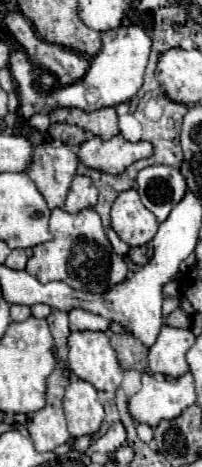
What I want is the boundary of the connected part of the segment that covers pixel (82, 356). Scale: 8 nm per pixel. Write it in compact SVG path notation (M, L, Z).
M72 332L70 366L72 374L90 382L96 390L116 392L122 380L122 368L110 346L106 332Z

